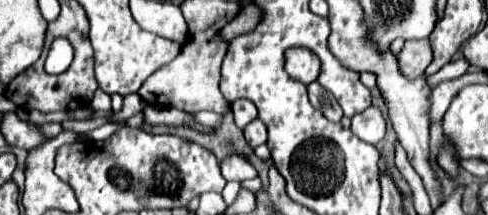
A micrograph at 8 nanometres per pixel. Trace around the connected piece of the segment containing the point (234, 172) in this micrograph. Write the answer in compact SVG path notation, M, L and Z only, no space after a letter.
M226 156L222 162L222 176L226 180L236 180L236 182L244 182L250 178L256 178L256 170L254 166L244 158L244 156Z

